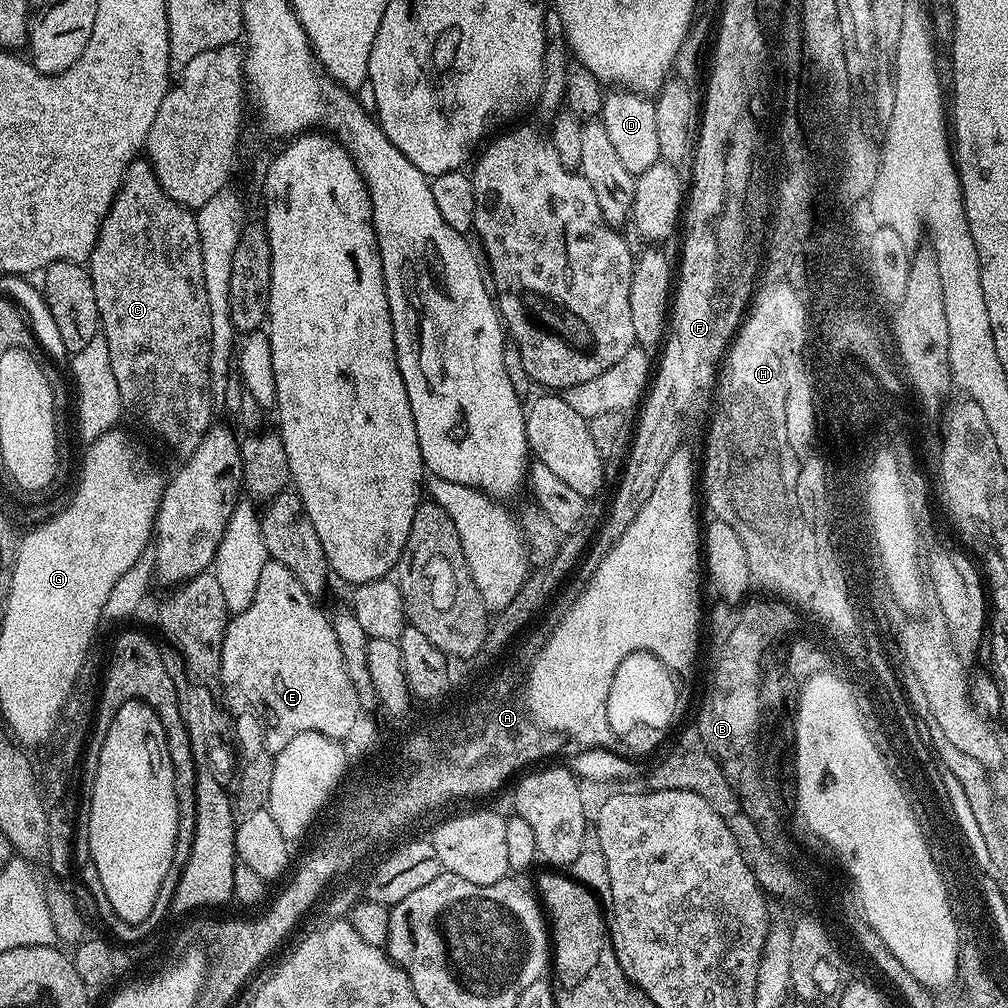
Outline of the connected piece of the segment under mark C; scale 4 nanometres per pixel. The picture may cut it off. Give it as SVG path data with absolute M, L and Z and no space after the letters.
M147 159L133 160L120 183L118 194L106 214L90 257L100 264L91 273L94 302L98 302L100 327L108 353L114 382L118 382L120 406L137 416L168 448L186 458L213 427L212 373L210 350L210 302L202 270L202 242L196 212L183 208L162 190Z

